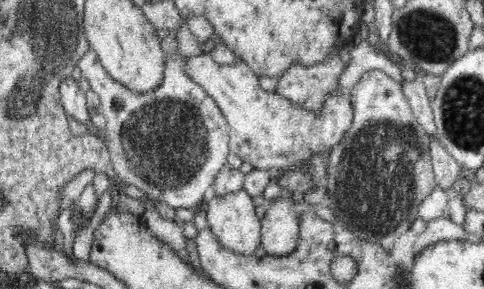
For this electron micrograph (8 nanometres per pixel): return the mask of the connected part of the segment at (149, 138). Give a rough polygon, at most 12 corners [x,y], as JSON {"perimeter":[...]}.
{"perimeter":[[89,48],[114,171],[149,201],[191,209],[211,192],[230,129],[166,57],[134,94]]}

